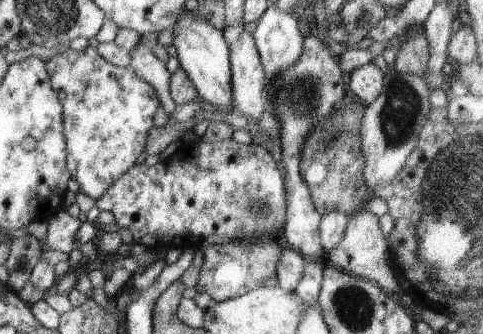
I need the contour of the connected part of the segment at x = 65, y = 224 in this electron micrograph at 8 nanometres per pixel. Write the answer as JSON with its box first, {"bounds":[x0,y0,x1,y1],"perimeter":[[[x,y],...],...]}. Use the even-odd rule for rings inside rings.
{"bounds":[40,210,82,254],"perimeter":[[[63,210],[54,214],[48,222],[46,238],[40,241],[41,252],[60,251],[69,254],[73,249],[74,235],[82,222]]]}

